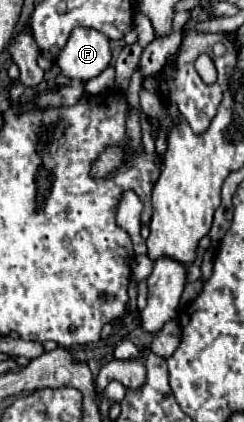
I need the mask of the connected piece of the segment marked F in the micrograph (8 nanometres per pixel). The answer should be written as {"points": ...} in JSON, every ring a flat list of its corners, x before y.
{"points":[[75,28,57,56,61,72,79,82,99,76,111,62,109,38,91,28]]}

